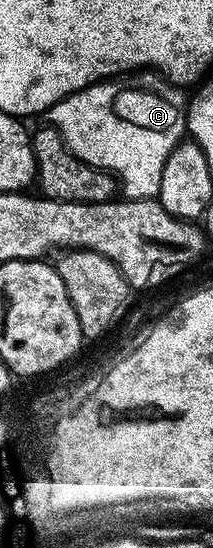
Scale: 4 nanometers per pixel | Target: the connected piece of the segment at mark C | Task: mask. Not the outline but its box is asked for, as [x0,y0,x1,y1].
[46,71,186,201]

